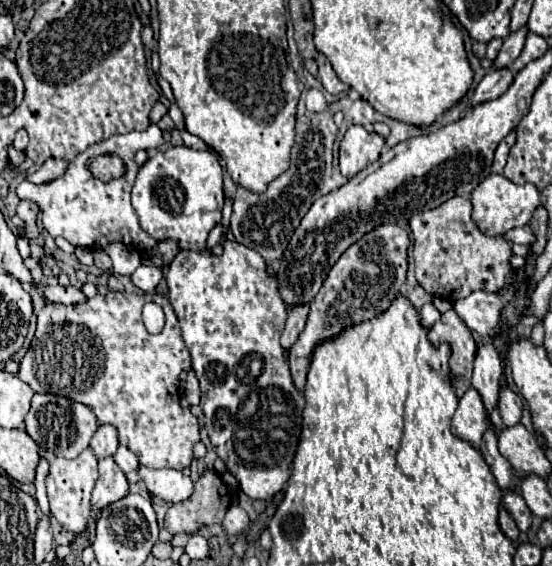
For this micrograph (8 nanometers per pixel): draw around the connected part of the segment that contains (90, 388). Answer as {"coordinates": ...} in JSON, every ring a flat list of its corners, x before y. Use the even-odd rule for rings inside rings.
{"coordinates":[[110,291,108,295,96,295,92,299,88,299,86,303,78,303,78,305,62,305,62,303,48,303,40,315,38,315,38,329,36,329,36,335,34,335,34,341,32,341,32,349,28,349,26,357,20,361,20,373,18,377,28,383,32,387,32,391,36,393,52,393,52,395,64,395,72,401,80,401,84,405,88,405,96,417,98,417,98,423,112,423,116,429,118,429,118,435,120,435,120,443,126,445,130,451,134,451,140,459,140,465,146,465,146,467,152,467,152,469,162,469,162,467,172,467,172,469,186,469,190,467,192,459,194,459,194,445,200,441,200,425,198,425,198,419,190,413,190,409,184,409,180,407,180,395,178,395,178,377,182,371,190,369,190,353,188,353,188,347,182,339,182,333,180,333,180,327,178,327,178,317,174,315,174,309,170,307,170,301,168,297,164,295,150,295,150,293,144,293,144,295,134,295,134,293,118,293,118,291],[148,301,154,301,164,309,166,313,166,325,162,329,162,333,158,335,150,335,142,323,142,307,144,303]]}

